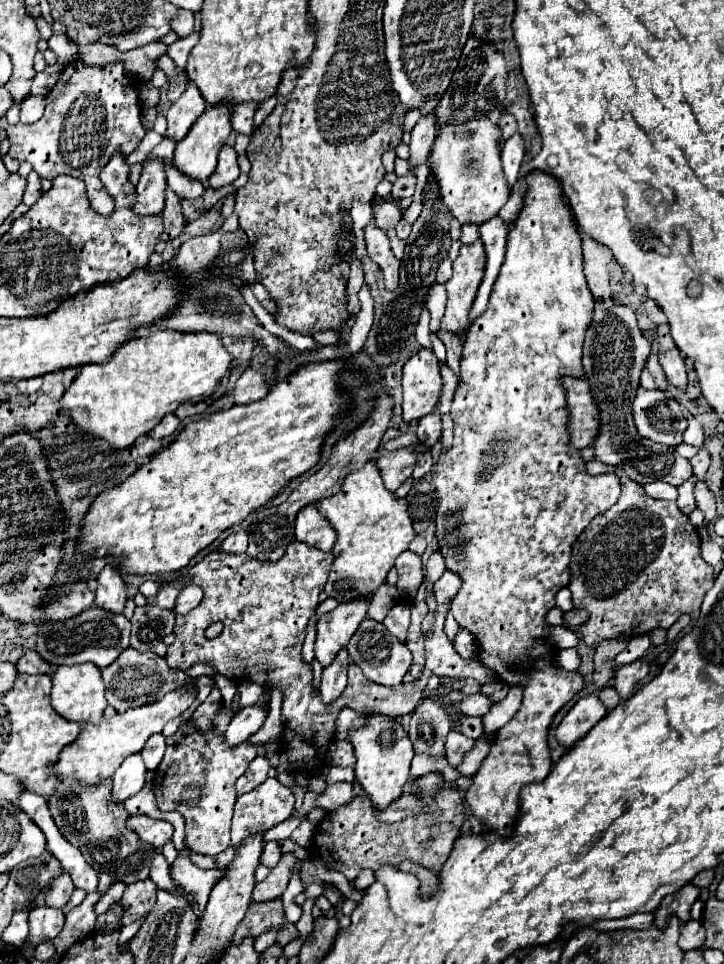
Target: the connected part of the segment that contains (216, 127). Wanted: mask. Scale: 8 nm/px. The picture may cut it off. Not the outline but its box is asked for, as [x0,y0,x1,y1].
[172,103,234,181]

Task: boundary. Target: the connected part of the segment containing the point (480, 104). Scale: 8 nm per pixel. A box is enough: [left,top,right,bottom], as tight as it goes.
[436,37,506,127]

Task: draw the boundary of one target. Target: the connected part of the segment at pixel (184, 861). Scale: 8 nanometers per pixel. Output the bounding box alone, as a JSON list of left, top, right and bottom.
[170,855,222,913]

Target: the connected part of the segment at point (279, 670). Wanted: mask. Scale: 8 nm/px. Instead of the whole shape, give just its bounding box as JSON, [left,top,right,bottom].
[166,541,496,773]

